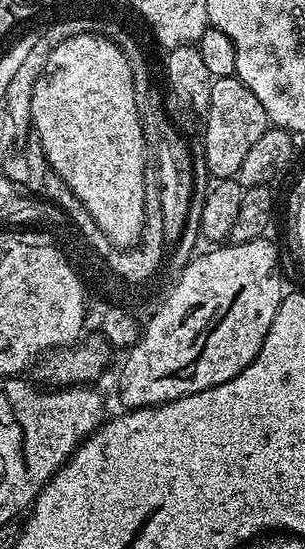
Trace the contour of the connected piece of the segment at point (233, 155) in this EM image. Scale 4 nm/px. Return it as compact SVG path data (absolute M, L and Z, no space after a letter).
M238 77L216 78L204 119L206 131L202 134L202 158L206 161L207 172L214 180L235 177L248 151L268 128L264 104L252 96L252 88L248 88Z

